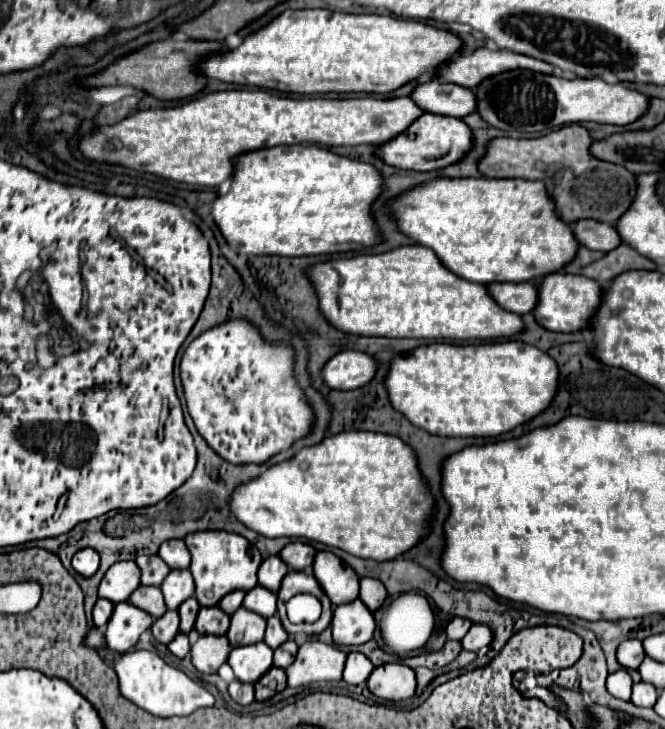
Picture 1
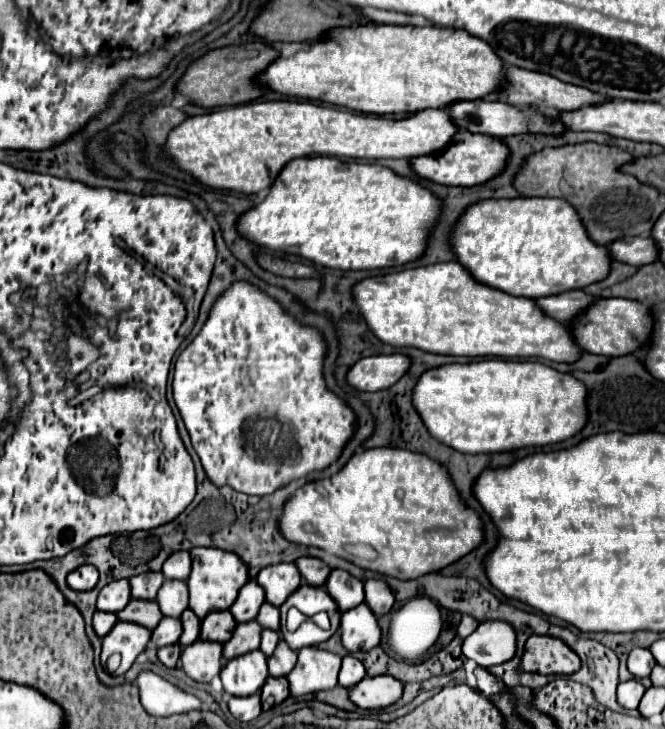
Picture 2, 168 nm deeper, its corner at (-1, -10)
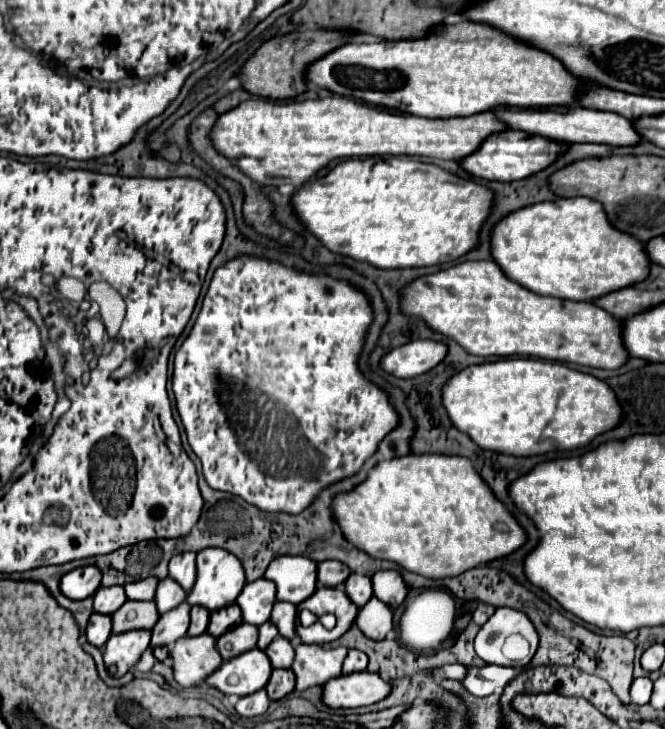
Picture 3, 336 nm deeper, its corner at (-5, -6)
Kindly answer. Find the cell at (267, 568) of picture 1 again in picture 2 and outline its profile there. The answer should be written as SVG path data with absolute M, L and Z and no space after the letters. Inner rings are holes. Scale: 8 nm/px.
M275 564L275 566L267 566L257 574L257 584L263 586L265 590L265 598L267 602L281 606L287 596L299 588L301 584L301 574L297 570L295 564Z

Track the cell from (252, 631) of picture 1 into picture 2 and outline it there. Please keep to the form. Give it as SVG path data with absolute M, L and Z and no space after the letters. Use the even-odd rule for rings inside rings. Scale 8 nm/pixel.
M255 620L237 624L231 640L223 646L223 656L227 660L231 660L231 658L237 658L237 656L243 656L247 652L257 650L261 644L261 630L263 628Z

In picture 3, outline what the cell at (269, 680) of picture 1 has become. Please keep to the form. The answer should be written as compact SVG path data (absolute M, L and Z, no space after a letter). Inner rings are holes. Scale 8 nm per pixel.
M287 668L287 670L273 670L265 690L267 690L271 700L285 698L289 692L295 690L295 674L293 674L293 670L291 668Z

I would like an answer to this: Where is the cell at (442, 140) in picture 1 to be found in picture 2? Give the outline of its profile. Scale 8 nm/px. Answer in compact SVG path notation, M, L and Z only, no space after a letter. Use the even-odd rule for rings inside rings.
M457 132L451 140L451 146L441 150L439 156L437 154L417 156L417 158L411 158L409 164L411 164L411 170L419 178L445 184L445 186L475 186L499 174L505 166L507 154L509 150L497 138L483 136L483 134L471 134L471 132Z

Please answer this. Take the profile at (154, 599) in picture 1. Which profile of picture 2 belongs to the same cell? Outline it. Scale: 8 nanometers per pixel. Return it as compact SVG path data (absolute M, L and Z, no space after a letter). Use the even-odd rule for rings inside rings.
M131 600L121 612L117 612L117 618L123 622L135 622L153 630L161 622L163 614L155 600Z

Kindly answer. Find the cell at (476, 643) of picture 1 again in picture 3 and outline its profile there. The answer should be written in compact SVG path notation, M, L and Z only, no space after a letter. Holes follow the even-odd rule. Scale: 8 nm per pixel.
M497 608L497 612L481 626L477 638L475 638L475 652L485 664L495 666L511 666L511 668L523 668L531 662L539 648L539 634L535 632L535 626L531 624L529 616L525 612L513 610L513 608ZM513 636L521 636L529 642L529 650L525 658L513 660L507 650L507 642Z

